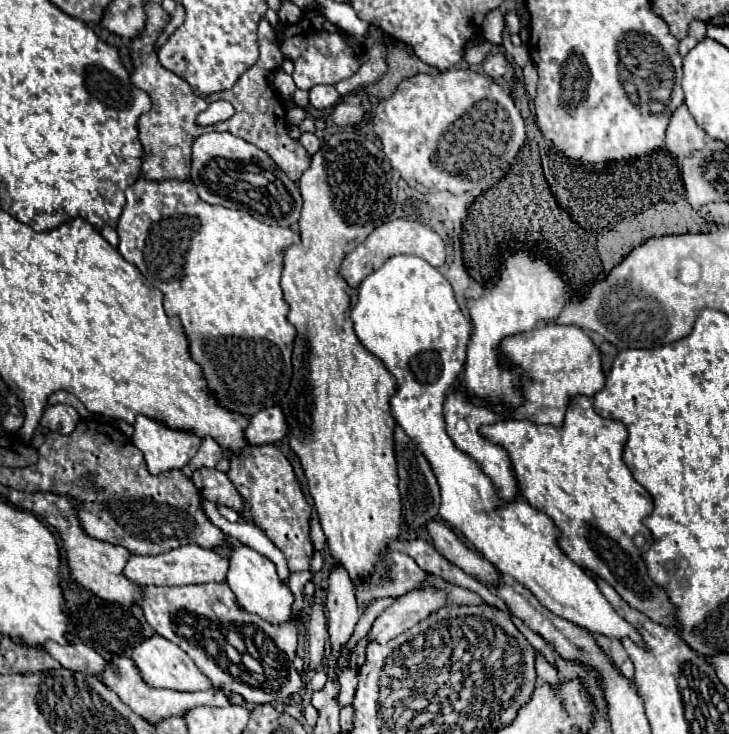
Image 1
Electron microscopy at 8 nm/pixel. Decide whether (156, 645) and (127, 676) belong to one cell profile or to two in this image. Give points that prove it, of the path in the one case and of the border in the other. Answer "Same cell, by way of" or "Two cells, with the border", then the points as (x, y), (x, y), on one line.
Two cells, with the border (131, 657), (141, 678), (153, 688), (178, 690), (179, 692), (198, 692), (214, 688)

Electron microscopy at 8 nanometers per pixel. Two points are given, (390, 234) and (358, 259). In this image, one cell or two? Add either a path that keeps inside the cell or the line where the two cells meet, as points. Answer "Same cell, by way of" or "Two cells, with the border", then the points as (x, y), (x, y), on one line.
Same cell, by way of (378, 250)

